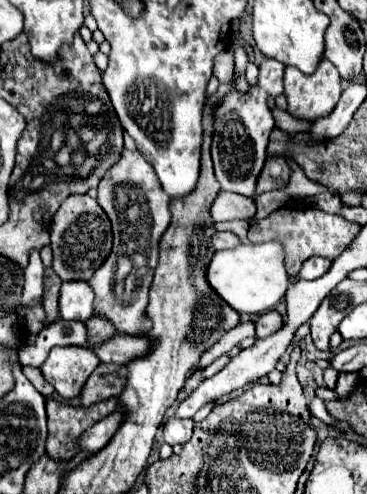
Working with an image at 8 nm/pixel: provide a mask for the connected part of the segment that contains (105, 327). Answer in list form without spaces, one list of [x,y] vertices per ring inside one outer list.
[[[92,316],[84,324],[88,336],[92,336],[92,344],[100,344],[100,340],[108,340],[108,336],[114,334],[114,326],[102,316]]]

